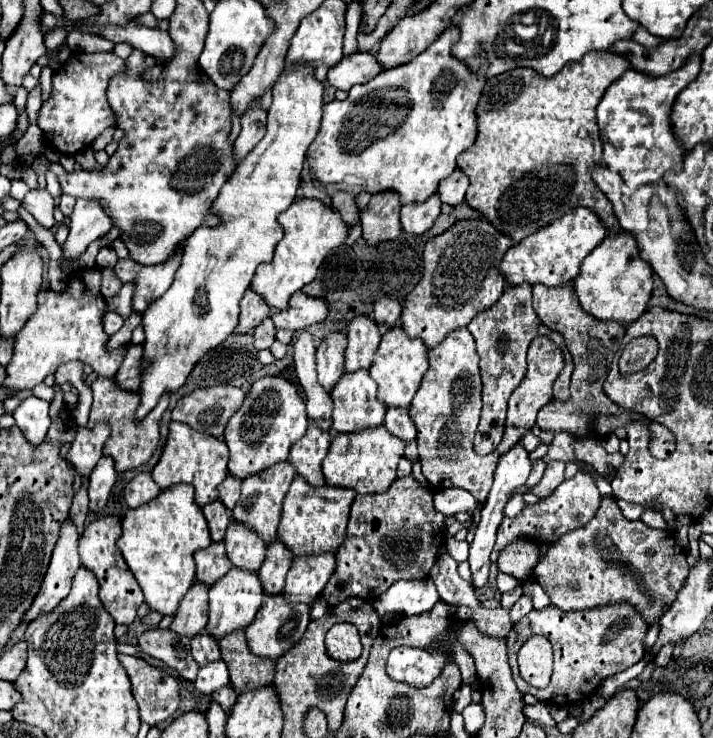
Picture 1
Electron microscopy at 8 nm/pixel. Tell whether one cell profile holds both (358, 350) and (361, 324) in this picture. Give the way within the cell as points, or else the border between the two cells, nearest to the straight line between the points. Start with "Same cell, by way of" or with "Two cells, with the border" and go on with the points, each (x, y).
Same cell, by way of (352, 329)

